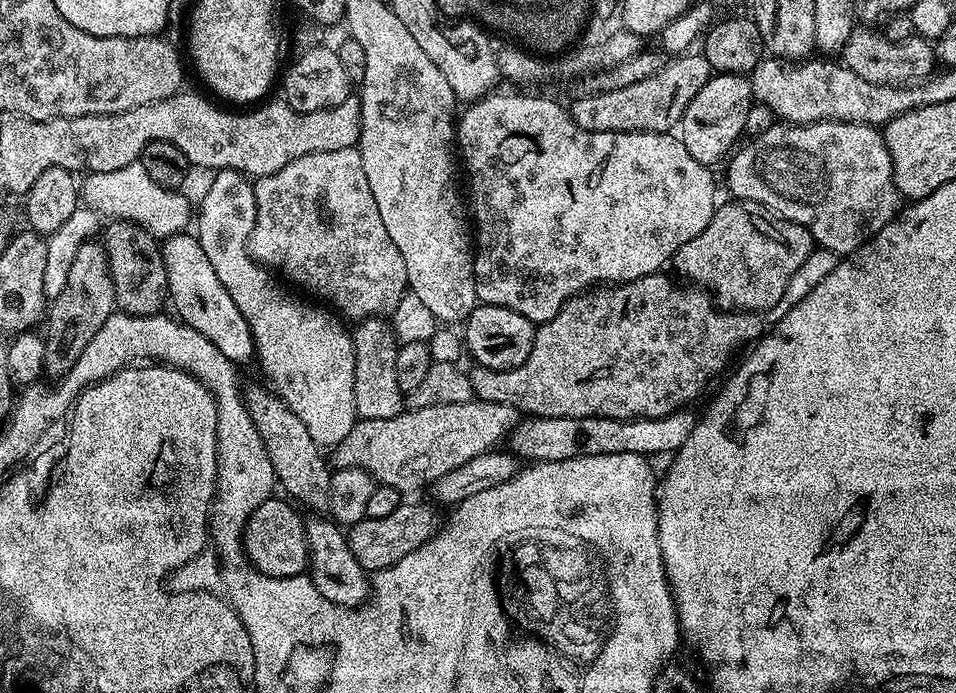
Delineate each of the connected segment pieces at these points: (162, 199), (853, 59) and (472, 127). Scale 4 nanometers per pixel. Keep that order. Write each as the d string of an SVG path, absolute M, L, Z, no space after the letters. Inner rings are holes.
M140 162L122 166L122 170L113 172L93 172L85 175L82 180L83 203L100 213L101 217L132 220L148 232L164 238L183 233L187 229L184 227L193 223L193 205L192 208L188 205L188 200L183 194L180 190L158 186L154 179L146 174L146 169Z
M860 26L850 34L850 42L846 42L842 53L844 67L854 70L862 78L875 84L909 85L928 79L938 64L936 49L924 37L914 35L902 41L896 41L885 35L883 31L875 32L875 27Z
M489 94L475 102L469 103L468 108L463 109L462 115L458 120L458 148L462 153L462 164L468 167L468 188L472 191L472 200L476 203L476 212L474 208L474 259L476 261L476 295L485 304L497 304L498 306L506 306L512 310L518 310L518 314L522 314L532 320L532 323L539 326L545 324L550 318L554 318L554 314L558 314L558 310L562 310L565 303L572 296L578 296L582 292L589 291L593 286L603 285L605 282L623 282L625 280L637 280L642 276L649 276L654 272L660 272L663 264L675 257L676 251L682 246L686 246L686 242L690 242L690 238L698 238L698 234L702 234L702 230L706 230L706 226L710 222L710 218L716 213L718 207L718 199L716 200L716 180L712 177L713 169L707 164L698 162L698 158L694 158L694 154L690 154L690 150L686 150L686 146L680 141L679 135L669 134L667 132L591 132L582 126L578 126L574 122L571 111L567 107L564 108L556 100L547 100L544 96L496 96L497 94Z

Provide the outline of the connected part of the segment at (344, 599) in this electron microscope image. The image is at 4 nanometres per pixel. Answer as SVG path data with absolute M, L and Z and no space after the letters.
M324 514L308 516L304 529L308 535L308 559L310 561L310 579L317 590L335 604L347 608L363 605L369 599L369 573L354 558L354 550L350 550L345 529L336 520Z

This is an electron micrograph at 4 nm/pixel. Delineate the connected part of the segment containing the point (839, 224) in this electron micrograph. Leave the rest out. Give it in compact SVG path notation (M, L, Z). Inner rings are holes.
M848 120L799 123L777 122L755 133L749 144L741 143L727 161L728 188L737 200L753 200L783 219L810 226L812 239L819 247L837 254L850 253L862 247L901 211L902 188L896 179L888 143L883 131L871 124L852 124Z

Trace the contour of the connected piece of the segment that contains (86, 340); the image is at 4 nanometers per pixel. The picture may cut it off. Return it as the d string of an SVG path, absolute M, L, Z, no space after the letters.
M90 239L78 249L62 294L58 294L47 309L44 372L56 378L66 375L78 362L78 358L82 358L82 350L90 346L94 334L102 330L106 318L110 318L116 311L116 295L108 255L99 239Z

